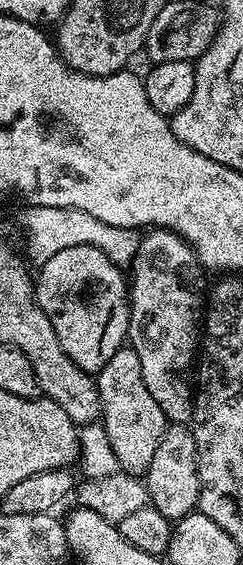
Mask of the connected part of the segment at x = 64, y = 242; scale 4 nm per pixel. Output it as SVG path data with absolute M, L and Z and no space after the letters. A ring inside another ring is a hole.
M26 206L23 211L22 226L26 229L26 250L35 264L52 260L52 256L56 256L56 252L64 252L64 248L91 246L104 252L104 256L108 256L108 260L115 262L119 268L126 268L133 263L142 243L142 234L138 230L104 224L104 220L96 220L96 216L88 216L88 212L80 212L76 208Z

